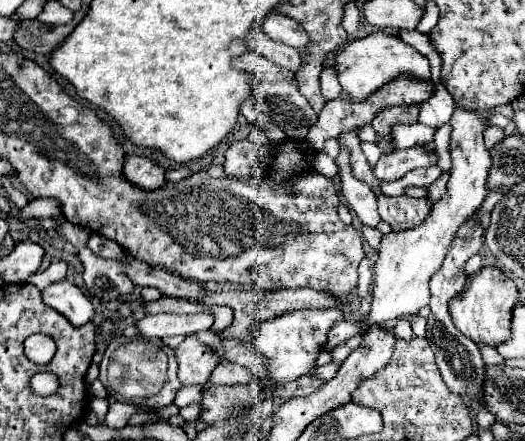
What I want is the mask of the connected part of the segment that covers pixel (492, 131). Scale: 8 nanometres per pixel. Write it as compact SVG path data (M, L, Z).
M491 125L491 127L485 131L485 147L487 147L487 151L491 151L493 145L501 143L501 139L505 139L505 131Z

